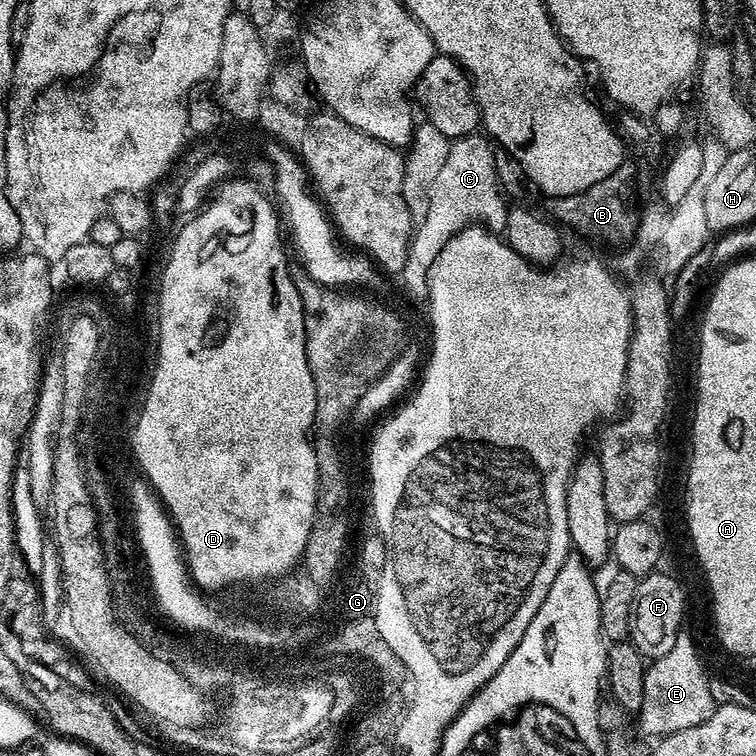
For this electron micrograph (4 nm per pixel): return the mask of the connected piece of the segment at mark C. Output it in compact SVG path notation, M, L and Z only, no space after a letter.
M476 132L457 137L451 143L448 157L432 187L426 219L413 231L412 241L408 245L406 266L400 271L400 278L407 290L420 300L425 299L428 294L430 266L450 238L477 222L498 232L506 227L509 207L500 194L498 164L493 149L495 150L495 147L491 141Z

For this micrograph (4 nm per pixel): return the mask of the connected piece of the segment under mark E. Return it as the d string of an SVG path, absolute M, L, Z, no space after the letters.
M683 635L670 649L670 654L659 656L647 665L644 673L644 705L638 713L640 728L649 732L652 738L660 738L670 732L686 730L690 726L698 726L710 718L710 714L718 707L710 694L709 673L704 673L704 664L696 653L696 640Z

